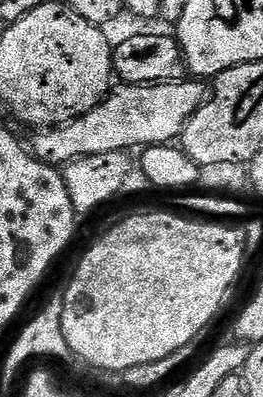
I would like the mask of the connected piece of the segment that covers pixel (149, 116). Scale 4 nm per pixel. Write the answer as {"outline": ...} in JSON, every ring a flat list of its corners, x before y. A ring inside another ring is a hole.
{"outline":[[200,79,171,81,161,85,117,84,104,100,86,115,64,125,44,127,33,141,31,152,40,161,63,167,78,157,110,155,143,150,150,145,170,145,181,136,187,121,206,102,205,82]]}

